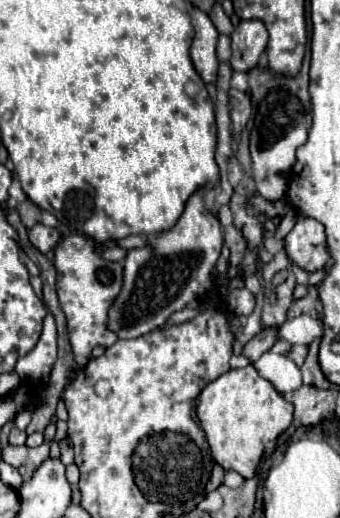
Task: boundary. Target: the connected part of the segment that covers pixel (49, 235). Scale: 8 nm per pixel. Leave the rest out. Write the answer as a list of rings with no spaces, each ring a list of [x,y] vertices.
[[[36,223],[32,229],[30,229],[30,243],[42,251],[42,253],[48,253],[56,247],[60,239],[60,233],[54,229],[54,227],[46,227],[42,223]]]

